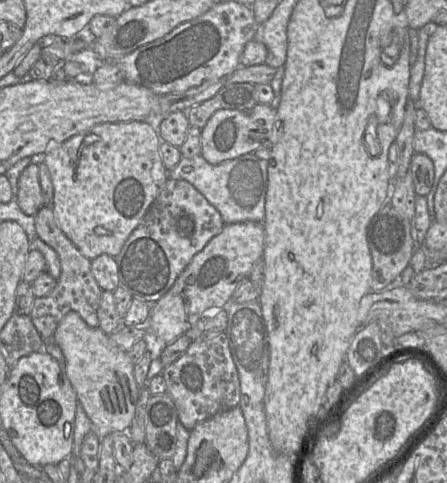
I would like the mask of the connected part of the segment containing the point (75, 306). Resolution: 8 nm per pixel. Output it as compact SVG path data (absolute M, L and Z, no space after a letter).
M44 205L34 215L35 229L39 238L52 247L59 256L61 273L54 289L46 296L35 297L29 317L43 340L52 338L55 329L64 315L77 312L90 327L98 327L98 307L103 290L99 287L92 272L91 260L84 257L71 240L58 227L51 205Z

